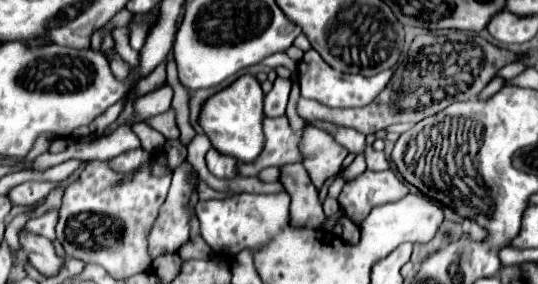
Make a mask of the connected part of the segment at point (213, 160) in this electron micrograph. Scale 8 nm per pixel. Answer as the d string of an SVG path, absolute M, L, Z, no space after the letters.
M210 148L206 154L206 166L218 178L232 178L236 160L232 160L232 156L224 156L224 154L216 152L214 148Z

